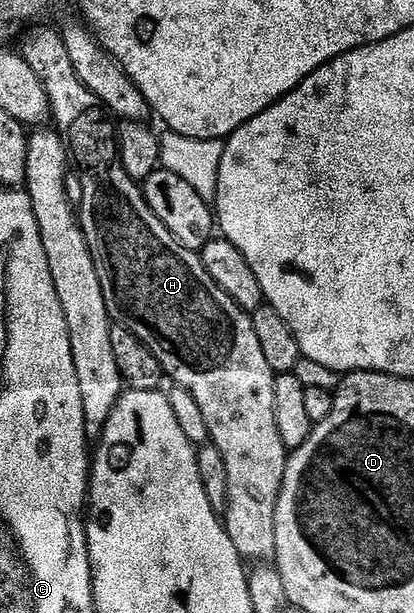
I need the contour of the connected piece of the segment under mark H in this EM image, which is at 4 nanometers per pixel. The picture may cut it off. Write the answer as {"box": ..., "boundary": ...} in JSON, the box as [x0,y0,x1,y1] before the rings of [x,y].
{"box":[22,26,290,561],"boundary":[[[29,26],[23,32],[22,54],[26,65],[38,73],[42,89],[46,89],[48,110],[55,130],[62,133],[71,166],[82,181],[78,214],[86,245],[90,245],[90,257],[94,257],[94,266],[98,268],[98,281],[102,281],[106,309],[115,322],[130,329],[130,333],[134,333],[134,337],[138,337],[150,349],[150,353],[158,357],[165,376],[173,379],[171,382],[175,386],[194,393],[194,401],[198,401],[202,417],[206,417],[209,440],[226,460],[230,493],[223,525],[230,541],[234,541],[234,549],[238,549],[241,559],[245,561],[271,560],[276,553],[274,517],[290,454],[289,448],[282,445],[278,424],[274,421],[274,381],[277,372],[270,369],[262,353],[262,345],[258,345],[251,314],[239,307],[215,283],[206,271],[201,256],[183,247],[174,233],[170,233],[170,229],[166,229],[166,225],[154,217],[150,205],[144,200],[141,184],[126,173],[120,163],[120,148],[116,145],[118,127],[114,116],[98,97],[94,97],[94,93],[90,93],[90,89],[86,89],[86,85],[82,85],[82,81],[78,81],[78,73],[74,73],[63,34],[52,27],[40,26]]]}

